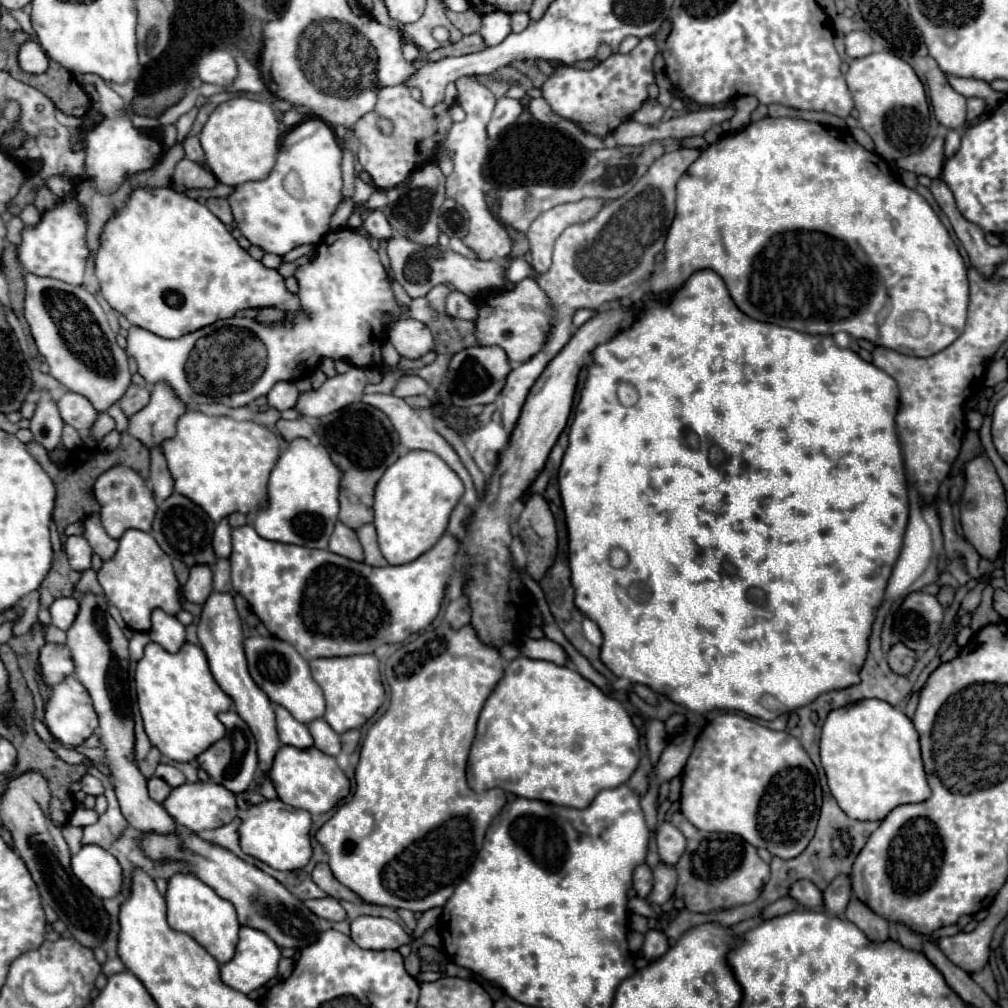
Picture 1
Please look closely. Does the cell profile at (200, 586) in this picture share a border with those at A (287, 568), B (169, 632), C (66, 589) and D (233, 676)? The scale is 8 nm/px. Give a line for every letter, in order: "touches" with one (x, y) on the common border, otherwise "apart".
A: apart
B: apart
C: apart
D: touches (207, 597)

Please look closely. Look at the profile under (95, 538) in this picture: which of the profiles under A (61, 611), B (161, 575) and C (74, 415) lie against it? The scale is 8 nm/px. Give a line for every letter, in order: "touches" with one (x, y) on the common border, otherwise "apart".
A: apart
B: touches (115, 551)
C: apart

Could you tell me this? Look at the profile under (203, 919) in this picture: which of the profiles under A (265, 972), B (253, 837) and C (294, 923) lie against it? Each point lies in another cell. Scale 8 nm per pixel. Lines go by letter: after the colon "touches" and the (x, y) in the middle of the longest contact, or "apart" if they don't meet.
A: touches (234, 949)
B: apart
C: touches (219, 897)

